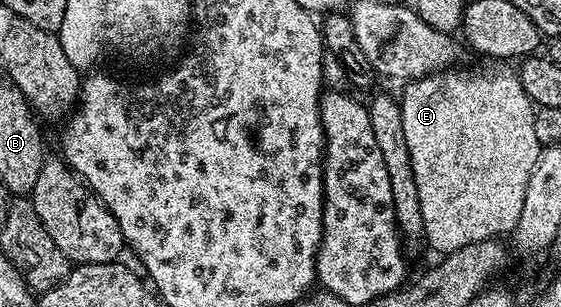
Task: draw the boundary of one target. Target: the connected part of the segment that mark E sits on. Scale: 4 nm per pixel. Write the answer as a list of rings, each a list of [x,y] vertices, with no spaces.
[[[458,69],[438,71],[435,75],[425,75],[416,81],[404,84],[405,92],[399,95],[402,111],[403,132],[407,139],[407,150],[410,154],[411,169],[414,170],[415,186],[419,191],[419,205],[422,206],[423,239],[430,243],[435,250],[447,256],[452,251],[463,249],[463,245],[471,245],[479,241],[497,239],[508,236],[517,230],[519,213],[523,213],[523,193],[527,193],[527,181],[531,177],[531,169],[535,169],[537,159],[541,156],[543,146],[536,136],[535,104],[527,97],[521,88],[520,78],[513,75],[464,75]]]

